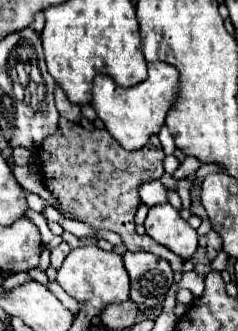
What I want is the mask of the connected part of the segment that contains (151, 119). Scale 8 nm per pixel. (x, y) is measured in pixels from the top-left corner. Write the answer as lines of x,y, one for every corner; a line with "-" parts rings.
164,61
148,62
148,79
134,87
116,85
110,75
98,73
92,87
92,107
102,119
106,131
128,151
142,149
152,133
158,133
164,125
166,113
172,107
178,89
178,69

